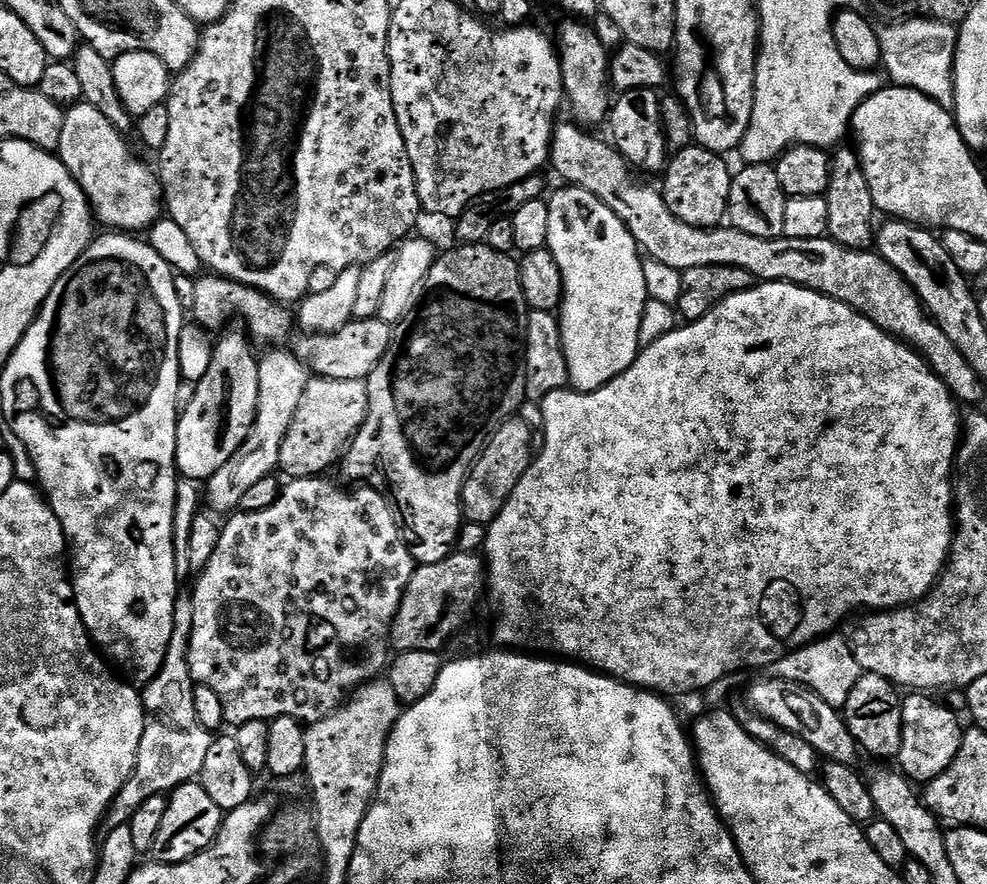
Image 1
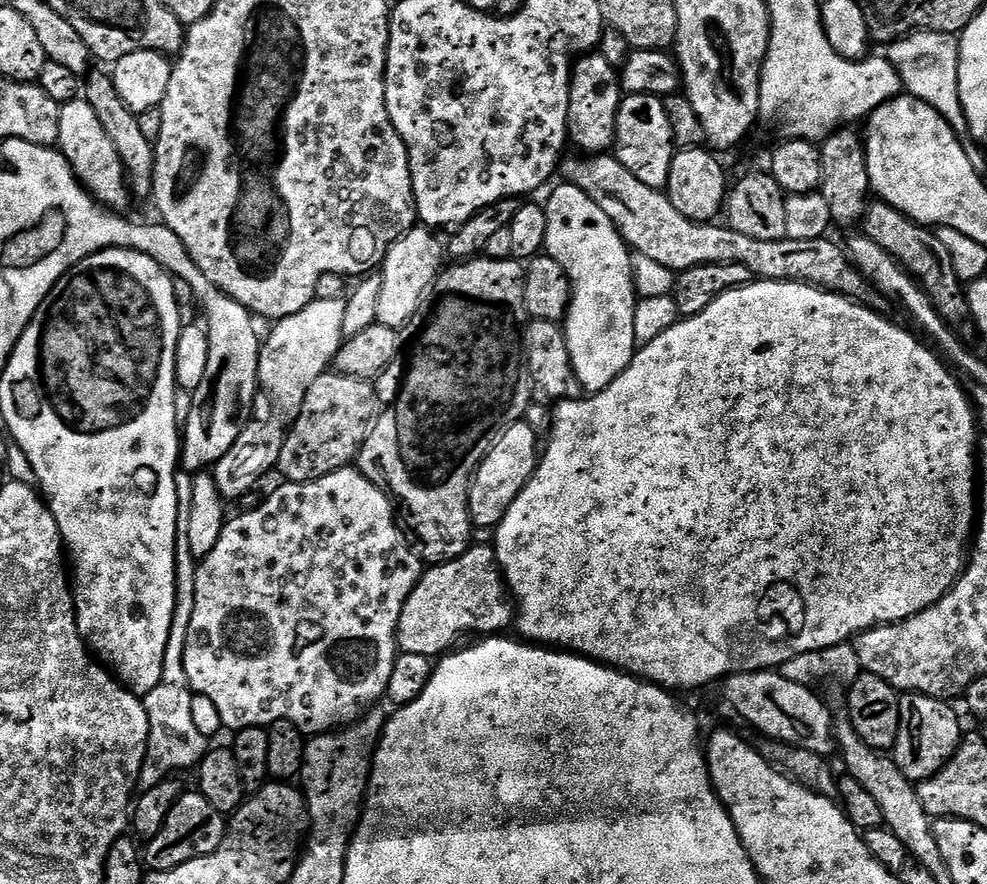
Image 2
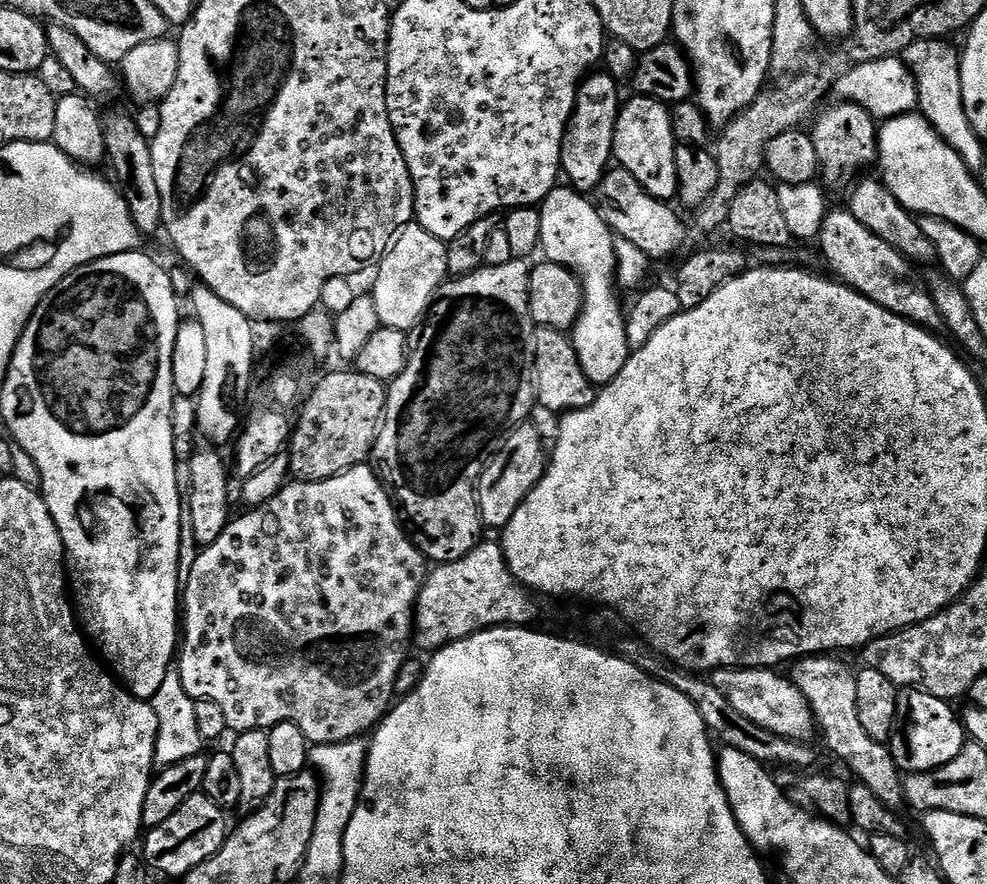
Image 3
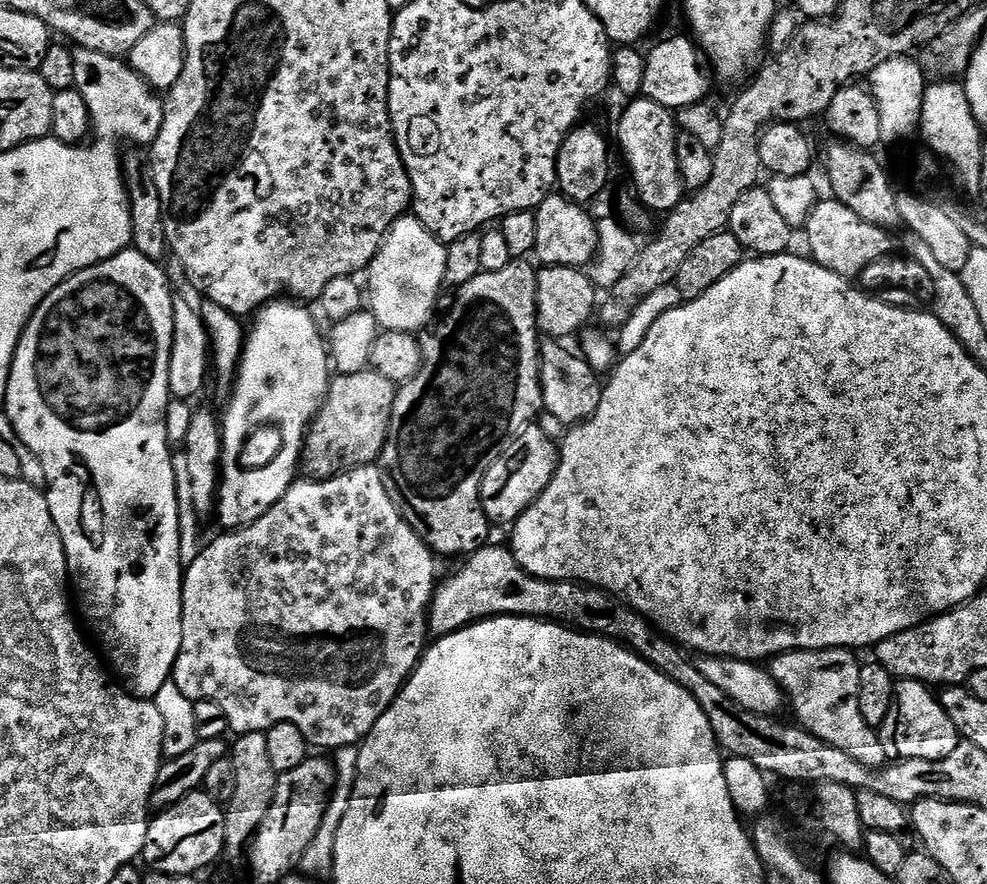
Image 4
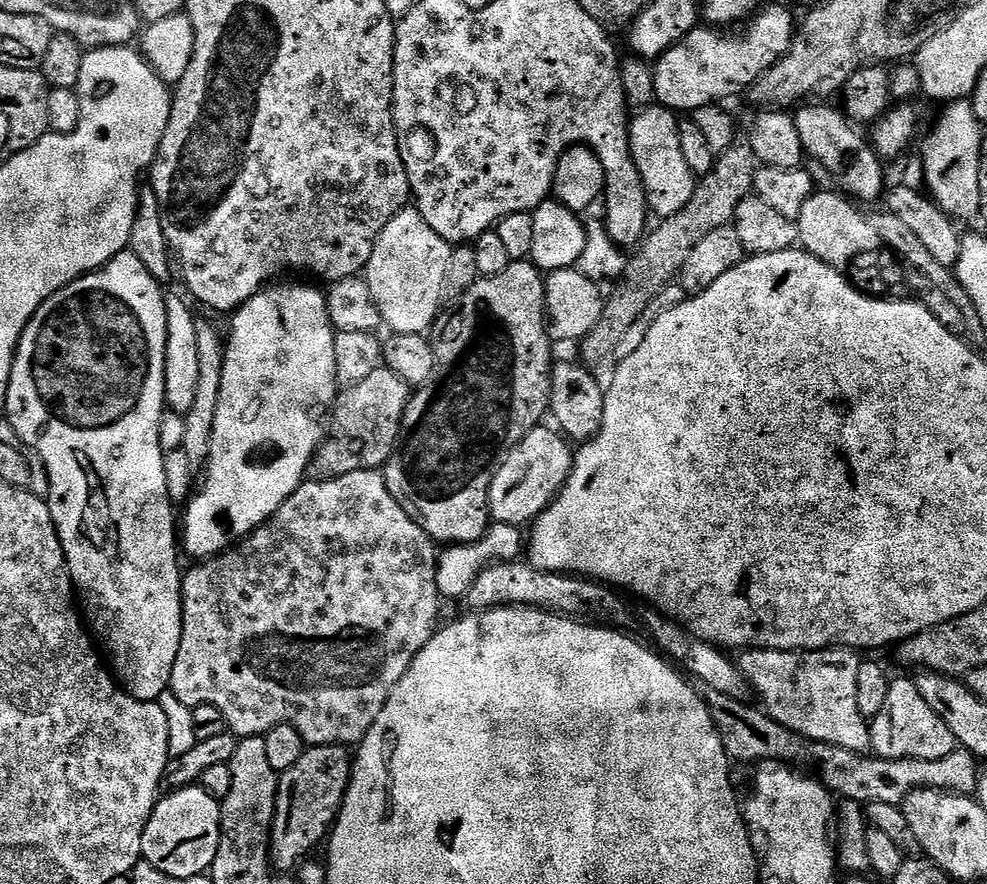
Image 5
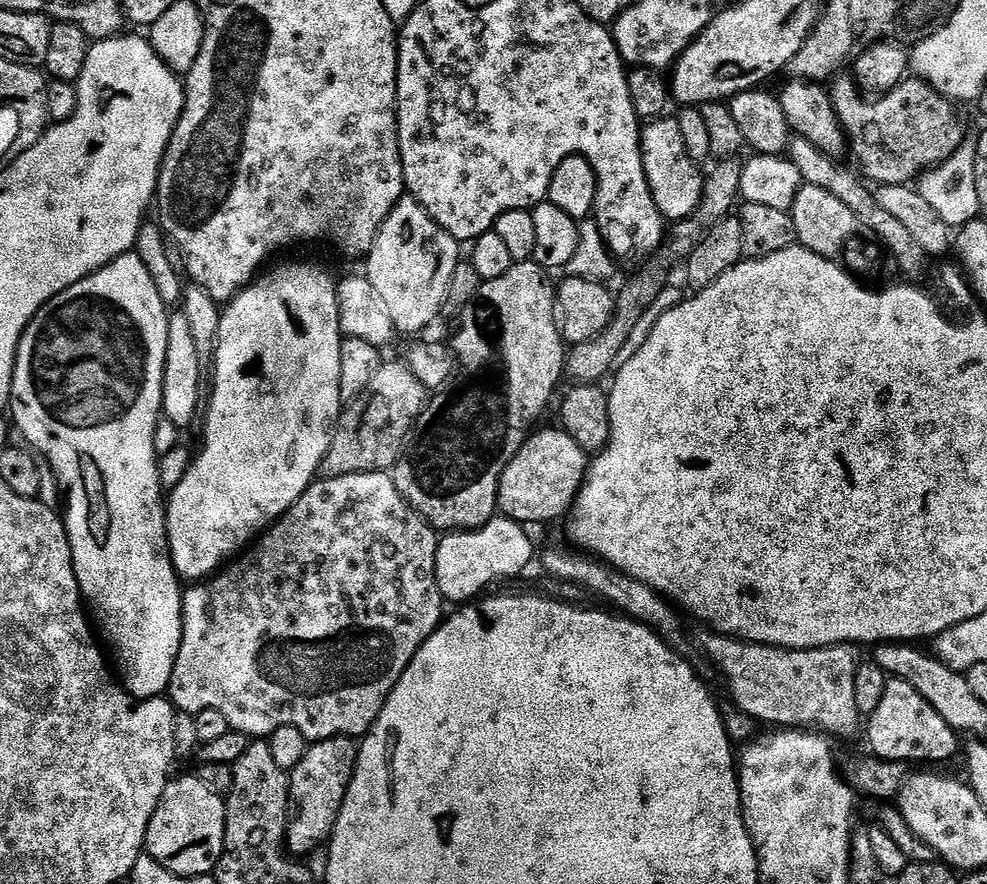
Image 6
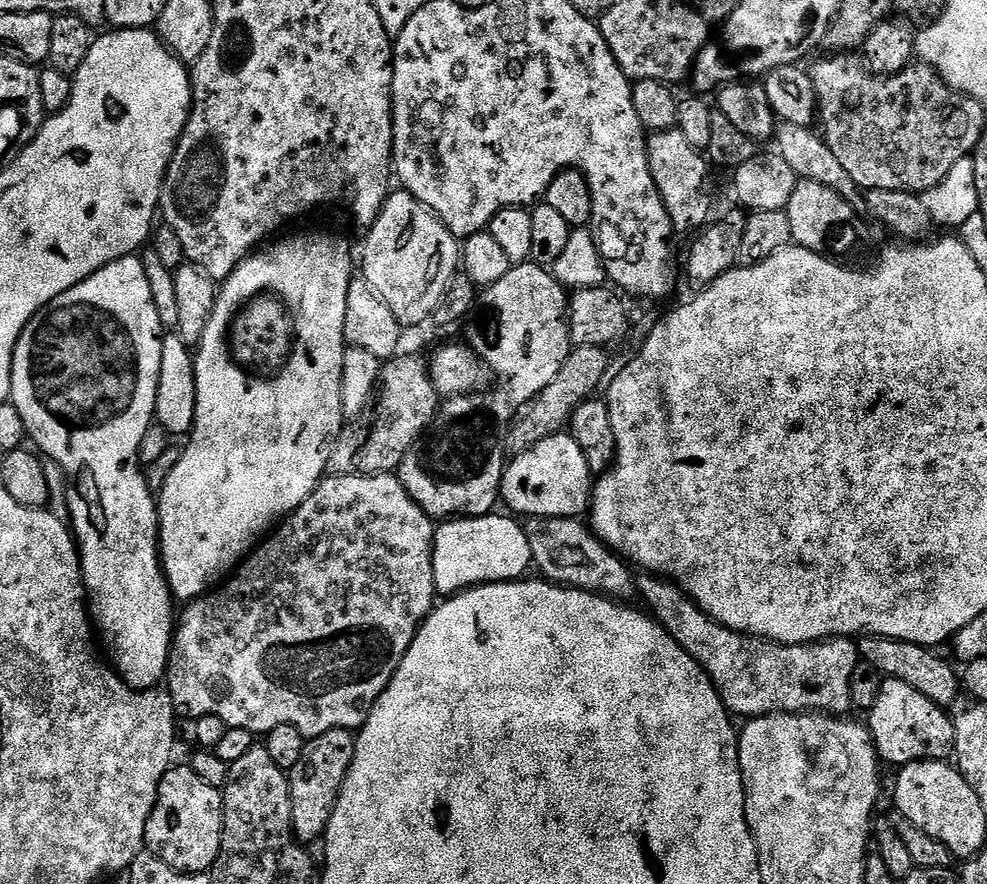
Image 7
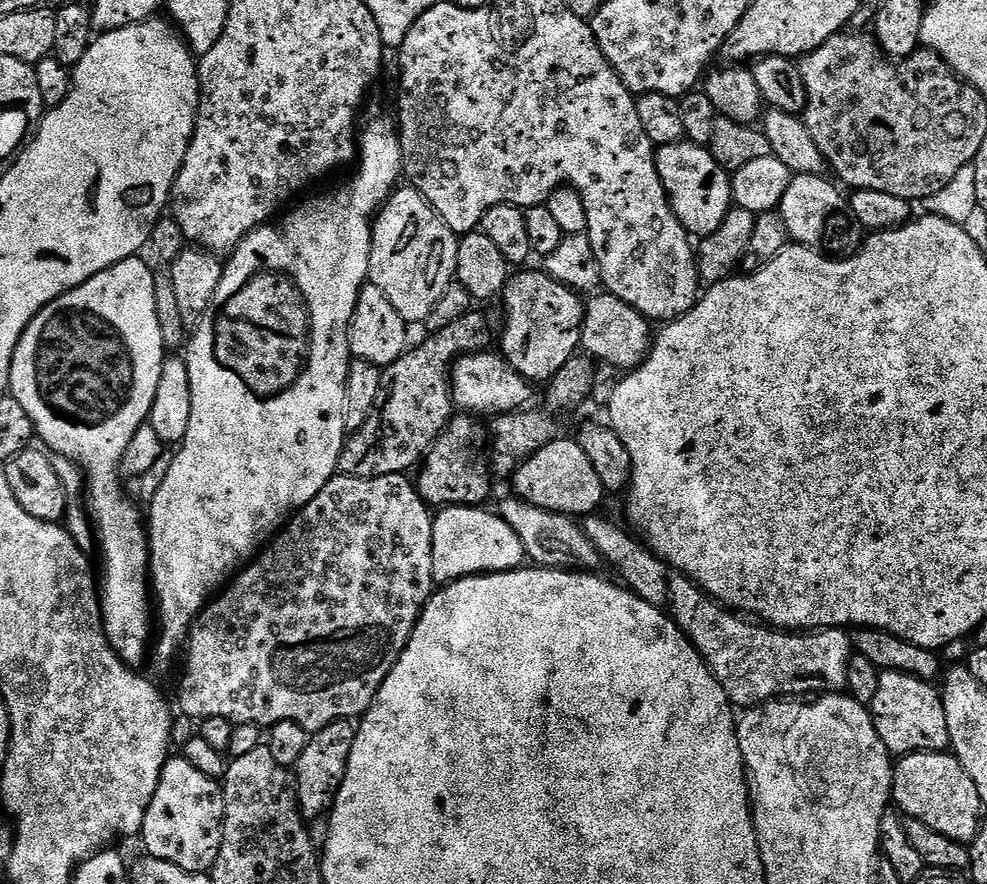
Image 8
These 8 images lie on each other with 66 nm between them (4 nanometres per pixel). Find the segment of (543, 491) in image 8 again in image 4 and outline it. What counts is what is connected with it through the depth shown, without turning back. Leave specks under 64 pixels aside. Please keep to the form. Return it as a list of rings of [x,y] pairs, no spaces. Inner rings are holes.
[[[533,422],[520,431],[520,435],[510,442],[510,446],[506,446],[506,450],[502,450],[498,462],[494,462],[494,466],[490,466],[490,470],[482,482],[480,501],[489,525],[511,526],[515,524],[516,519],[540,497],[542,490],[546,490],[546,486],[550,486],[550,482],[554,478],[556,468],[560,465],[560,449],[557,441],[552,441],[538,425],[539,423]]]

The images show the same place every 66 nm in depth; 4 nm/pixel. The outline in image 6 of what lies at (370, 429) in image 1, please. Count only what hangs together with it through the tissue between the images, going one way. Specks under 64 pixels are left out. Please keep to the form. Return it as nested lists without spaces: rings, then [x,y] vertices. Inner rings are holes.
[[[516,262],[513,263],[510,270],[506,270],[506,274],[502,274],[502,278],[494,278],[493,280],[486,280],[481,283],[476,297],[472,299],[472,301],[468,303],[466,307],[464,307],[463,312],[460,313],[458,317],[458,323],[460,323],[460,325],[457,326],[456,333],[453,334],[452,340],[450,339],[452,355],[454,357],[455,363],[458,365],[459,371],[460,368],[462,371],[464,371],[464,381],[462,381],[461,384],[457,386],[457,388],[449,387],[447,390],[437,391],[435,395],[433,395],[431,399],[429,399],[428,403],[424,405],[424,408],[420,412],[420,416],[418,417],[418,419],[416,419],[416,426],[410,433],[410,439],[404,449],[404,452],[402,455],[400,455],[399,462],[397,462],[395,468],[391,469],[390,475],[392,481],[394,482],[394,486],[398,486],[398,494],[402,494],[402,498],[406,501],[406,503],[409,504],[412,509],[415,510],[416,513],[424,519],[426,523],[432,525],[433,528],[439,530],[441,533],[447,534],[453,532],[461,532],[465,534],[468,532],[473,532],[478,528],[486,526],[486,524],[497,515],[498,505],[496,502],[496,498],[498,496],[498,486],[500,485],[502,474],[506,470],[506,466],[508,465],[508,463],[510,463],[514,458],[514,454],[518,454],[518,450],[522,445],[524,445],[524,441],[527,439],[530,430],[530,427],[528,428],[528,424],[532,423],[538,416],[543,414],[544,407],[547,406],[548,402],[552,398],[552,395],[554,395],[556,392],[556,387],[558,387],[560,384],[560,376],[562,380],[562,377],[565,375],[566,345],[564,343],[564,339],[562,339],[562,337],[560,336],[560,331],[558,330],[558,326],[556,325],[556,289],[554,287],[553,281],[548,281],[548,276],[549,273],[535,262]]]

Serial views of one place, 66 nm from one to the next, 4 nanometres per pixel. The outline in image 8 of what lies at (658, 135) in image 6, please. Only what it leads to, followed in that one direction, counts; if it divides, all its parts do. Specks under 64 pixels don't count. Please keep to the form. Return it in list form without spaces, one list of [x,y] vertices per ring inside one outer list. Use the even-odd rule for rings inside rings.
[[[687,138],[673,144],[661,144],[656,148],[656,169],[670,206],[689,237],[703,238],[714,234],[714,230],[722,226],[722,218],[726,218],[734,204],[732,177],[722,166],[718,166],[718,162],[714,162],[705,145],[693,144]]]

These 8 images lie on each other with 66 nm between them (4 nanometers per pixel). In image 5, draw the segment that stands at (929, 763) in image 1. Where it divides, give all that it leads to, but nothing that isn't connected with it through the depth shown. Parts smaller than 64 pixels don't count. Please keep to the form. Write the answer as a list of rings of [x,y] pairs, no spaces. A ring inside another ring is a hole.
[[[915,679],[892,680],[890,694],[886,694],[886,706],[882,706],[873,720],[870,721],[872,730],[871,751],[887,760],[898,758],[946,758],[946,754],[955,752],[958,745],[954,734],[946,727],[946,722],[930,710],[930,705],[922,694],[918,694]]]

